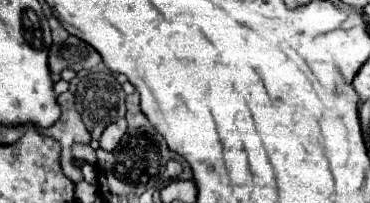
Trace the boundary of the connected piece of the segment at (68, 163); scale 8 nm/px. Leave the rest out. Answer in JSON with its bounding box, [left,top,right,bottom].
[35,92,91,182]

